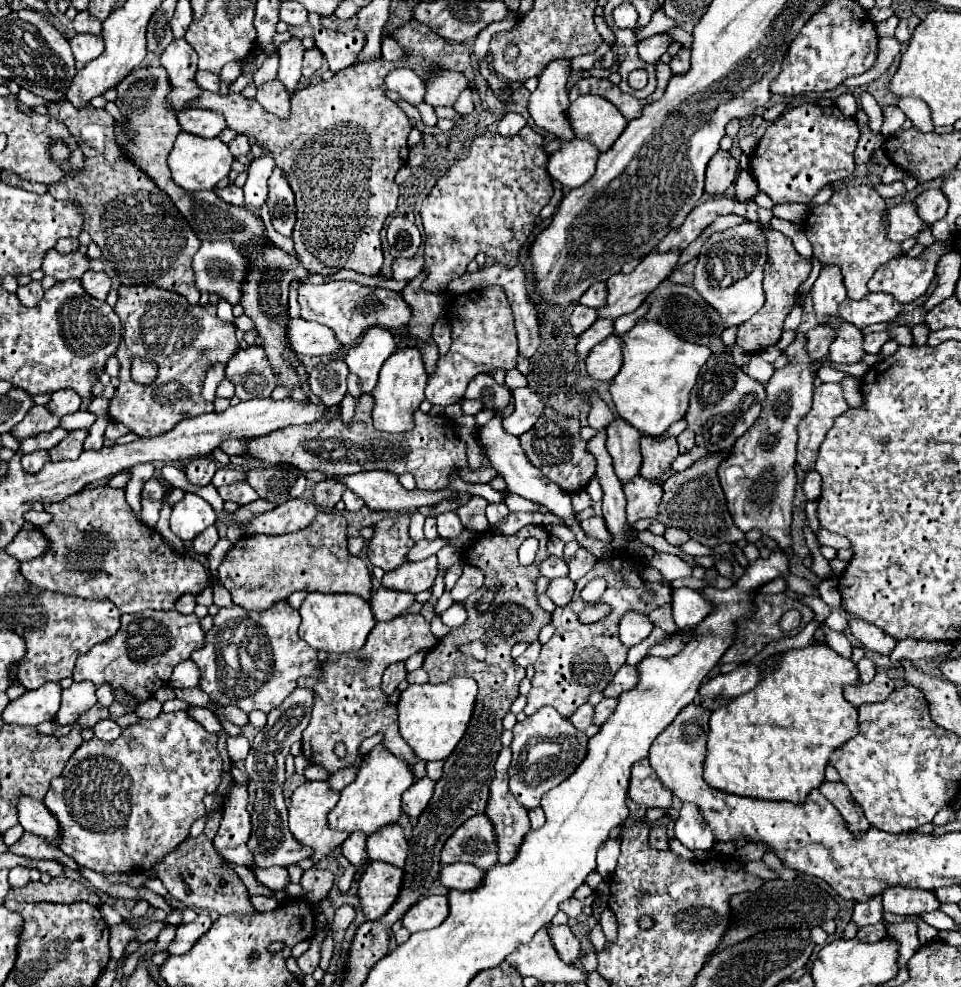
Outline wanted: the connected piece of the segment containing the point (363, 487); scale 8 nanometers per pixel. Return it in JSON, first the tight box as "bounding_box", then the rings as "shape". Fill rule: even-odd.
{"bounding_box":[341,471,453,511],"shape":[[[365,471],[357,475],[341,477],[341,481],[355,491],[371,511],[405,511],[419,509],[423,505],[439,503],[447,497],[453,497],[451,491],[407,491],[401,487],[395,473],[385,471]]]}

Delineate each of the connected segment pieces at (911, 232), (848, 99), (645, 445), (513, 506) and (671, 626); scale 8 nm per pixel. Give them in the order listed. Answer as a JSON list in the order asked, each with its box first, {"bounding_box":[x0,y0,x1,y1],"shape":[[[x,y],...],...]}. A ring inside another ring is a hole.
[{"bounding_box":[885,203,925,241],"shape":[[[901,203],[885,213],[885,233],[891,241],[905,241],[915,237],[925,223],[917,217],[913,203]]]},{"bounding_box":[835,93,857,117],"shape":[[[845,93],[845,95],[837,97],[835,105],[837,105],[845,115],[849,115],[849,117],[855,117],[855,113],[857,113],[857,101],[855,101],[855,97],[853,97],[851,93]]]},{"bounding_box":[639,435,679,481],"shape":[[[643,435],[641,455],[643,455],[643,463],[641,463],[639,475],[649,481],[661,481],[671,471],[671,465],[679,455],[677,441],[675,437],[665,439],[665,441],[655,441],[653,437]]]},{"bounding_box":[503,491,537,513],"shape":[[[503,491],[503,503],[509,507],[509,511],[527,511],[527,513],[537,511],[537,503],[525,501],[523,497],[517,497],[509,491]]]},{"bounding_box":[649,605,677,633],"shape":[[[663,605],[663,607],[655,609],[655,611],[651,611],[649,619],[651,619],[651,623],[655,627],[661,627],[667,633],[675,633],[675,629],[677,629],[677,625],[675,625],[675,621],[671,617],[671,607],[669,605]]]}]

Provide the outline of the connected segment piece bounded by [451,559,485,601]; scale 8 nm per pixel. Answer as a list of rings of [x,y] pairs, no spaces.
[[[461,559],[461,567],[463,567],[463,575],[451,589],[453,601],[465,601],[473,593],[477,593],[483,587],[483,579],[485,579],[485,575],[481,575],[479,569],[473,569],[473,565],[469,565],[465,559]]]

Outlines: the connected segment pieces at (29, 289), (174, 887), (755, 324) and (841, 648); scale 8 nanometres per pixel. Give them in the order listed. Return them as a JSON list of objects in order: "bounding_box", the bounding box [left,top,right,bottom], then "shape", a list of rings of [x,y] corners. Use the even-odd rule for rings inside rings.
[{"bounding_box":[17,281,43,307],"shape":[[[31,281],[29,285],[19,287],[19,289],[17,289],[17,297],[19,297],[19,301],[21,301],[25,307],[37,305],[37,303],[43,299],[43,287],[41,287],[41,281]]]},{"bounding_box":[153,805,255,915],"shape":[[[219,805],[215,811],[207,813],[207,825],[203,833],[199,837],[187,837],[181,845],[177,845],[175,851],[157,861],[157,865],[153,865],[153,871],[167,887],[169,895],[177,901],[183,901],[185,905],[205,907],[209,911],[217,911],[219,915],[251,915],[255,907],[249,901],[247,887],[231,869],[231,865],[217,853],[217,849],[213,849],[213,837],[217,835],[221,823],[221,809],[225,809],[225,805]]]},{"bounding_box":[737,229,811,351],"shape":[[[763,229],[765,233],[765,241],[767,241],[767,249],[769,249],[769,259],[763,267],[765,279],[763,279],[763,289],[765,289],[765,307],[753,315],[745,325],[741,325],[737,329],[737,345],[745,351],[761,351],[769,345],[775,345],[783,333],[783,321],[789,315],[789,311],[795,305],[795,297],[797,297],[797,287],[809,277],[811,273],[811,261],[801,257],[791,239],[785,237],[781,231],[775,229]]]},{"bounding_box":[819,623,851,657],"shape":[[[819,623],[819,629],[825,633],[825,639],[829,641],[829,645],[833,645],[843,657],[851,657],[851,643],[843,633],[827,627],[825,623]]]}]

